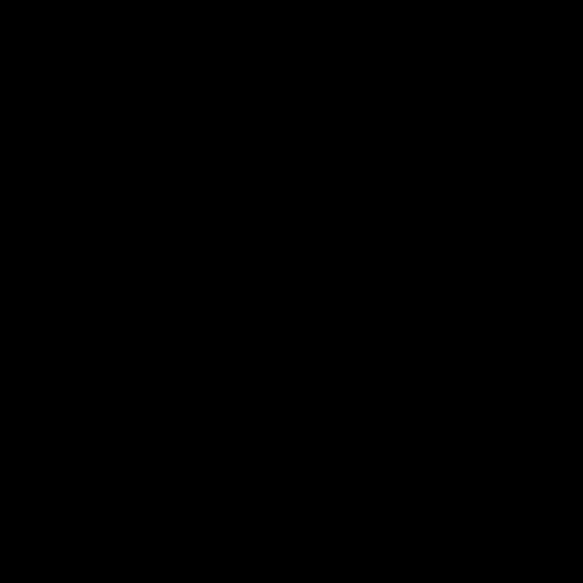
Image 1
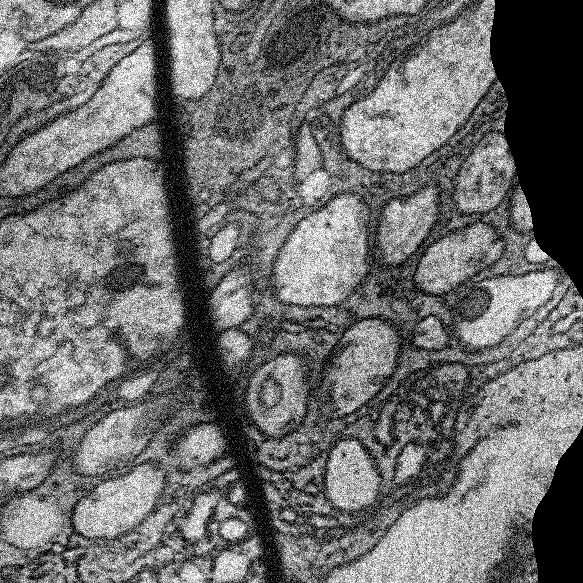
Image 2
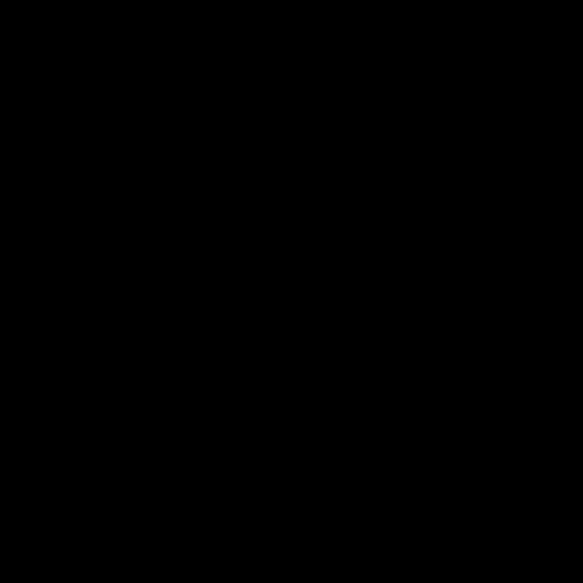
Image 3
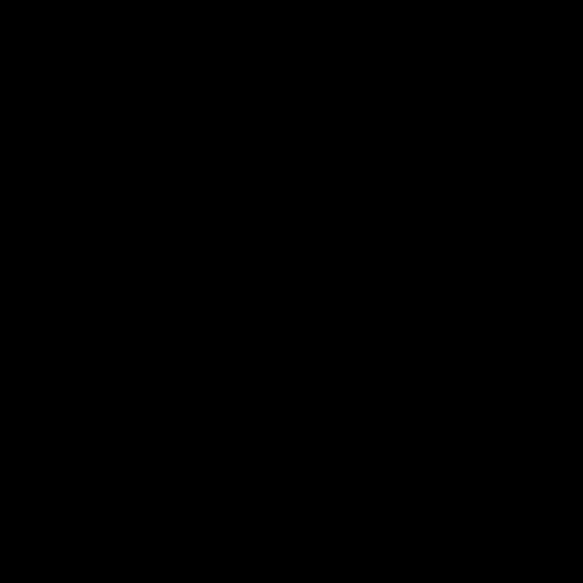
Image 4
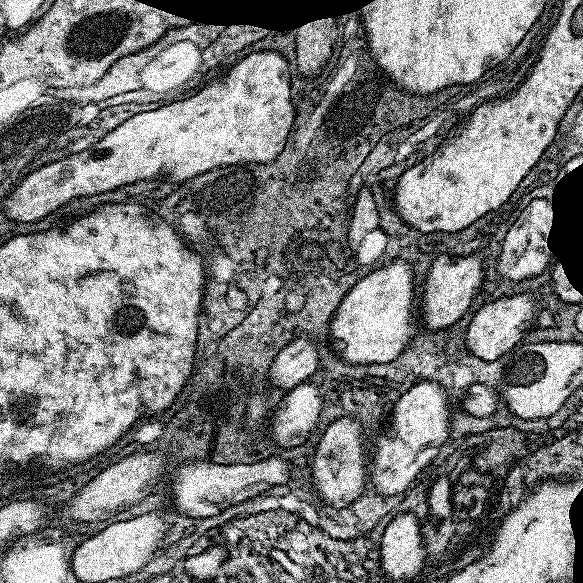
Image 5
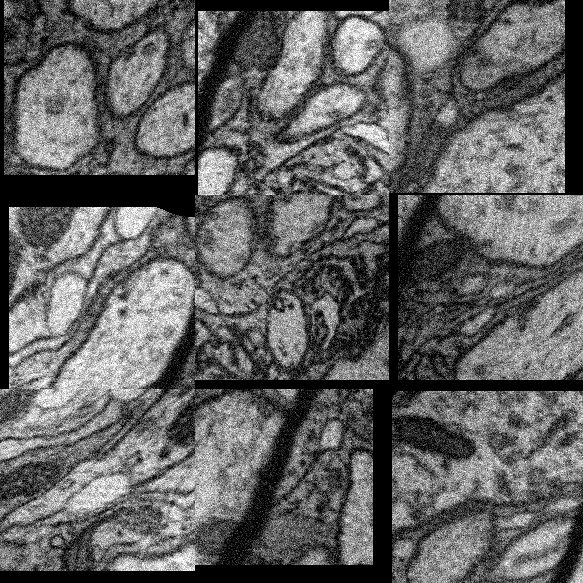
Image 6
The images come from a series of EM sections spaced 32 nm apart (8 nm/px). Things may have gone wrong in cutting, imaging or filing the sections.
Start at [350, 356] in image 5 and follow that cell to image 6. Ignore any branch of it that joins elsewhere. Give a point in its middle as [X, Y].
[58, 114]

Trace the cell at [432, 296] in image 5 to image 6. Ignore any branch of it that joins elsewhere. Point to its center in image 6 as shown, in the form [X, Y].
[131, 78]

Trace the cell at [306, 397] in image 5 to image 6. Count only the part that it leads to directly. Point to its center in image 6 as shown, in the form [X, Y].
[358, 38]

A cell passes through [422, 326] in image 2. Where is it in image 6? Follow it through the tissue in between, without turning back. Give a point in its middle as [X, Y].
[362, 195]

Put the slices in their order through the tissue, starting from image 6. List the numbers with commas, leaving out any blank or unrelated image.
6, 2, 5

